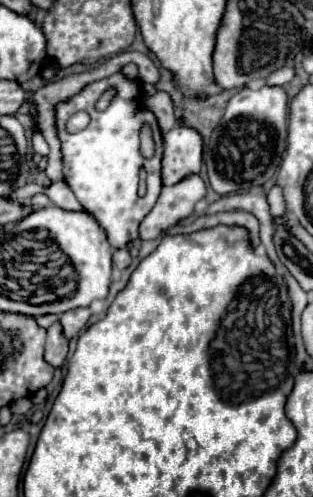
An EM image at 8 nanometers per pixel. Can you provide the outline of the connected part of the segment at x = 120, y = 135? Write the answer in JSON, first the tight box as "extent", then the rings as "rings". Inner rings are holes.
{"extent":[54,72,164,248],"rings":[[[116,72],[108,78],[102,78],[102,80],[96,80],[92,84],[86,84],[78,94],[74,94],[70,100],[64,100],[64,102],[58,102],[54,106],[54,116],[56,116],[56,134],[60,138],[60,150],[62,150],[62,166],[64,166],[64,180],[66,184],[70,186],[70,190],[74,192],[74,196],[78,198],[78,202],[98,220],[98,224],[106,230],[108,234],[108,242],[116,248],[124,248],[128,242],[136,240],[138,238],[138,226],[140,222],[144,220],[144,216],[152,210],[152,206],[156,204],[158,196],[160,196],[160,190],[162,190],[162,180],[160,180],[160,162],[162,162],[162,154],[164,154],[164,144],[162,144],[162,134],[160,134],[160,128],[158,128],[158,122],[156,122],[156,116],[142,104],[142,84],[138,80],[132,80],[132,78],[126,78],[122,72]],[[106,88],[116,88],[116,98],[112,100],[112,104],[104,110],[104,112],[98,112],[94,108],[96,100],[102,96],[102,92]],[[76,112],[88,112],[90,116],[90,122],[88,126],[78,132],[78,134],[68,134],[66,132],[66,120],[70,118],[70,114],[76,114]],[[142,124],[150,124],[152,128],[152,134],[154,134],[154,142],[156,142],[156,154],[154,158],[146,160],[142,158],[140,154],[140,126]],[[140,170],[146,170],[148,172],[148,188],[146,188],[146,194],[140,198],[138,196],[138,182],[140,182]]]}

